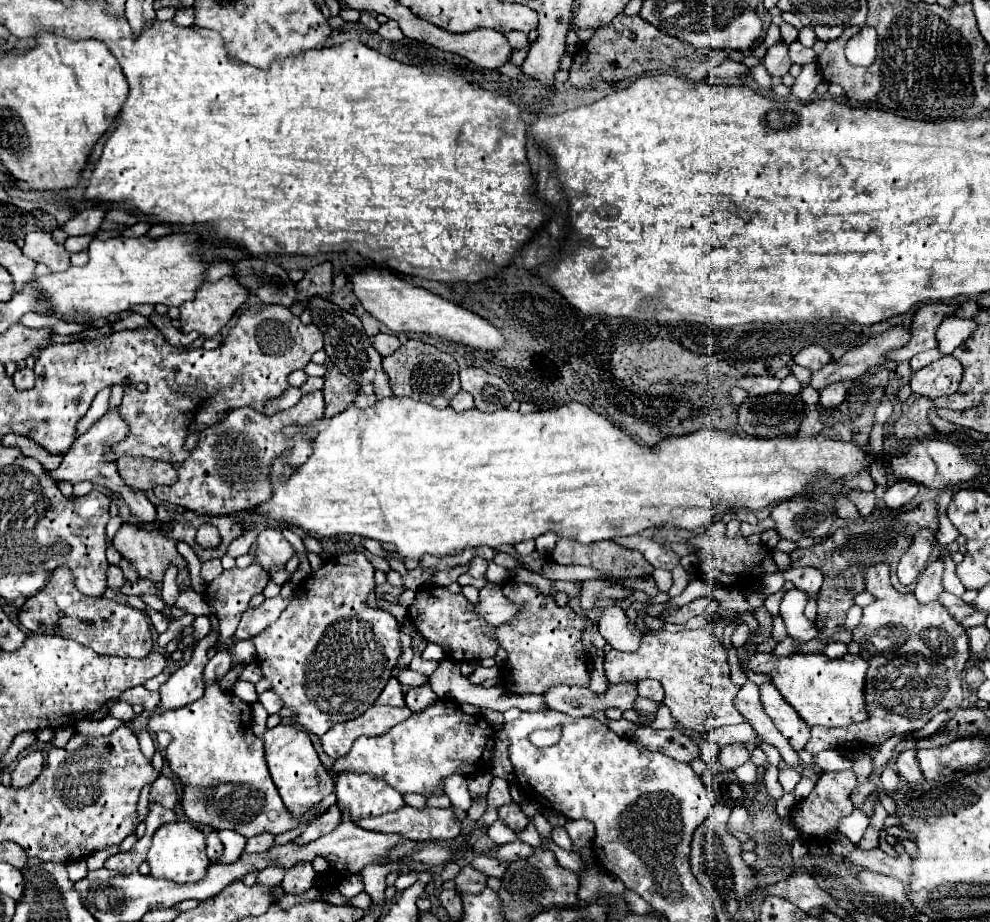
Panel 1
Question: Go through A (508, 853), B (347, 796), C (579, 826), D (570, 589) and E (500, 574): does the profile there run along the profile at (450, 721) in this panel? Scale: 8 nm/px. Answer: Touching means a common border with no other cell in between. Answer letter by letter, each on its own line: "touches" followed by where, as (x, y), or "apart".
A: apart
B: touches (374, 777)
C: apart
D: apart
E: apart

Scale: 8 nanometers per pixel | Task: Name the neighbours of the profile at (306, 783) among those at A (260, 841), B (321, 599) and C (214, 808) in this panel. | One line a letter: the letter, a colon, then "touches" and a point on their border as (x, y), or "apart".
A: apart
B: touches (298, 726)
C: touches (276, 786)

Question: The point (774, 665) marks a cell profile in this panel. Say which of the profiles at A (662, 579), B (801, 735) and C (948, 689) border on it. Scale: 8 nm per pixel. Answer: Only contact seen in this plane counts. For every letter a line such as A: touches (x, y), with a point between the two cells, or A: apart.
A: apart
B: touches (788, 704)
C: touches (863, 700)

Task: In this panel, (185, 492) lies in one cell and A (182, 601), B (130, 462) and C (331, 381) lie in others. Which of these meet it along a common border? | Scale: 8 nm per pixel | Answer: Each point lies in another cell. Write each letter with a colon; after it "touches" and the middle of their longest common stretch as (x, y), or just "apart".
A: apart
B: touches (171, 483)
C: touches (323, 402)

